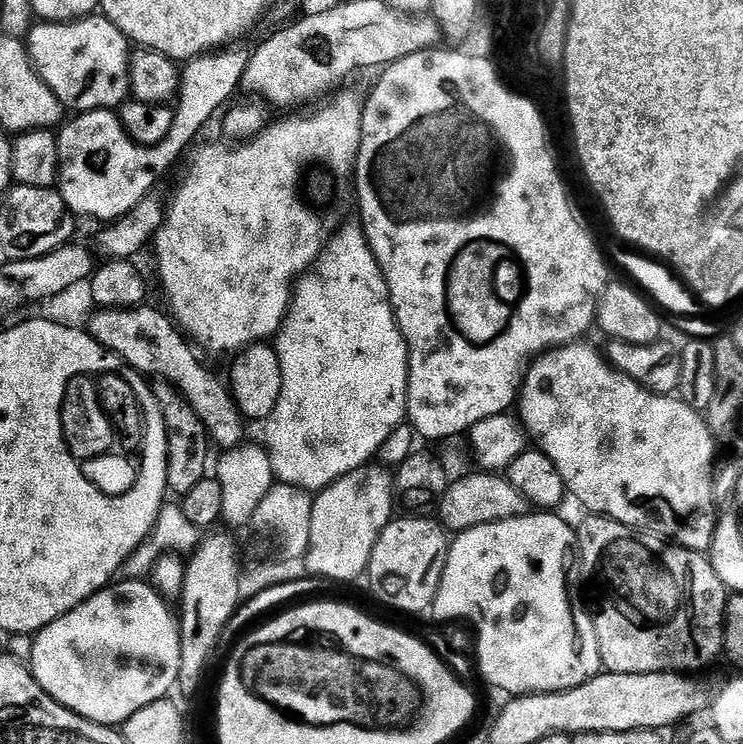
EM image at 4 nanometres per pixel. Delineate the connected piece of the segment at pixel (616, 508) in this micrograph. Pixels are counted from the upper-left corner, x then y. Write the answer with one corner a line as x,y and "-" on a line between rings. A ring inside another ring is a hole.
573,342
562,344
558,348
549,348
546,352
541,352
527,365
522,376
522,387
518,392
518,413
519,423
523,431
530,437
531,443
535,445
539,452
546,454
550,462
562,474
562,482
565,489
580,504
585,504
589,513
598,516
607,516
609,520
616,520
619,524
624,524
627,528
635,530
637,533
653,532
656,536
665,536
665,541
679,546
693,554
704,554
711,549
714,530
716,529
716,517
718,515
718,497
714,490
714,477
718,467
716,460
717,437
708,428
707,419
700,416
692,409
693,405
689,401
677,398
669,394
660,396
657,392
651,392
649,388
643,388
638,382
634,382
624,372
619,372
612,367
611,363
603,355
600,356
591,348
588,342
-
680,496
689,496
692,504
683,508
680,505

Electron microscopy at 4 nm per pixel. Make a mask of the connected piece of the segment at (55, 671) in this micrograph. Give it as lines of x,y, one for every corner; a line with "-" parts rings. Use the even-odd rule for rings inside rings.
125,580
96,592
62,618
35,633
30,667
42,690
62,706
96,724
123,725
142,706
158,702
180,679
180,622
167,600
144,580

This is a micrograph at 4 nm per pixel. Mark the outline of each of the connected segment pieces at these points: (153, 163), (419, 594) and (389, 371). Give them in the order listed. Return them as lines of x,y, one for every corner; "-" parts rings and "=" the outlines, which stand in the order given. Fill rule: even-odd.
236,50
197,56
183,65
170,134
166,134
160,144
134,143
119,115
106,108
73,115
73,120
69,119
59,129
60,136
58,132
56,140
58,191
73,217
89,216
92,220
115,222
149,196
152,187
175,166
176,159
211,122
212,115
216,111
219,113
235,92
241,91
240,83
248,65
249,53
232,51
=
401,515
389,520
368,559
366,581
373,594
400,612
427,613
444,573
450,536
443,524
428,519
=
353,222
342,225
340,233
324,244
311,267
299,275
290,292
288,312
284,316
280,331
274,337
274,347
278,362
282,366
282,394
278,398
278,406
274,406
274,414
270,414
268,419
263,421
262,444
268,449
270,462
273,463
273,474
279,483
303,488
308,493
315,494
331,486
334,481
341,480
346,474
365,467
371,461
368,459
391,438
392,431
400,423
405,423
408,414
408,343
405,342
400,327
396,325
396,312
388,297
388,287
368,245
363,224

